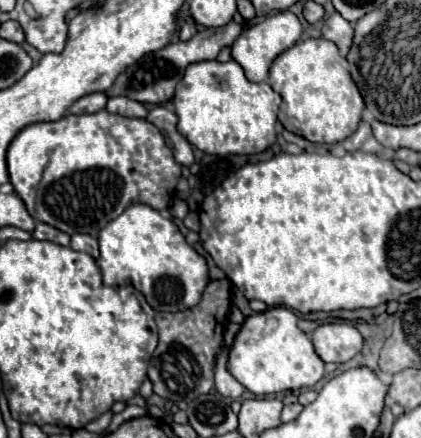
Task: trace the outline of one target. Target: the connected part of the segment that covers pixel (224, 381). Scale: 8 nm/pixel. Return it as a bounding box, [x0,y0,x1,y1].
[216,347,244,399]

